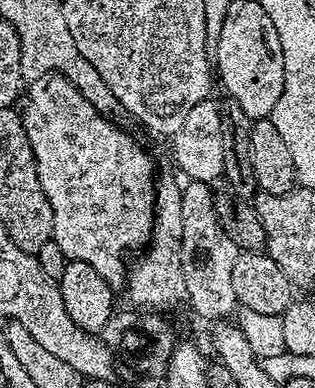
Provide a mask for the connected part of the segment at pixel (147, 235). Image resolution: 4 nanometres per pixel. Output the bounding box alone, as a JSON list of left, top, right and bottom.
[22,75,158,291]

